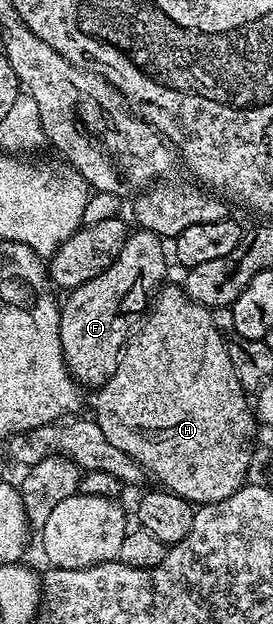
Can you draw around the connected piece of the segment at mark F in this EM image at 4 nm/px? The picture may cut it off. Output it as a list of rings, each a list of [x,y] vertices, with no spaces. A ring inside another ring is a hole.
[[[136,230],[125,239],[113,264],[67,293],[68,301],[63,301],[60,310],[60,341],[64,361],[77,385],[99,389],[118,370],[120,353],[130,335],[128,299],[132,296],[133,310],[143,313],[165,283],[168,260],[164,257],[164,244],[154,232]]]

